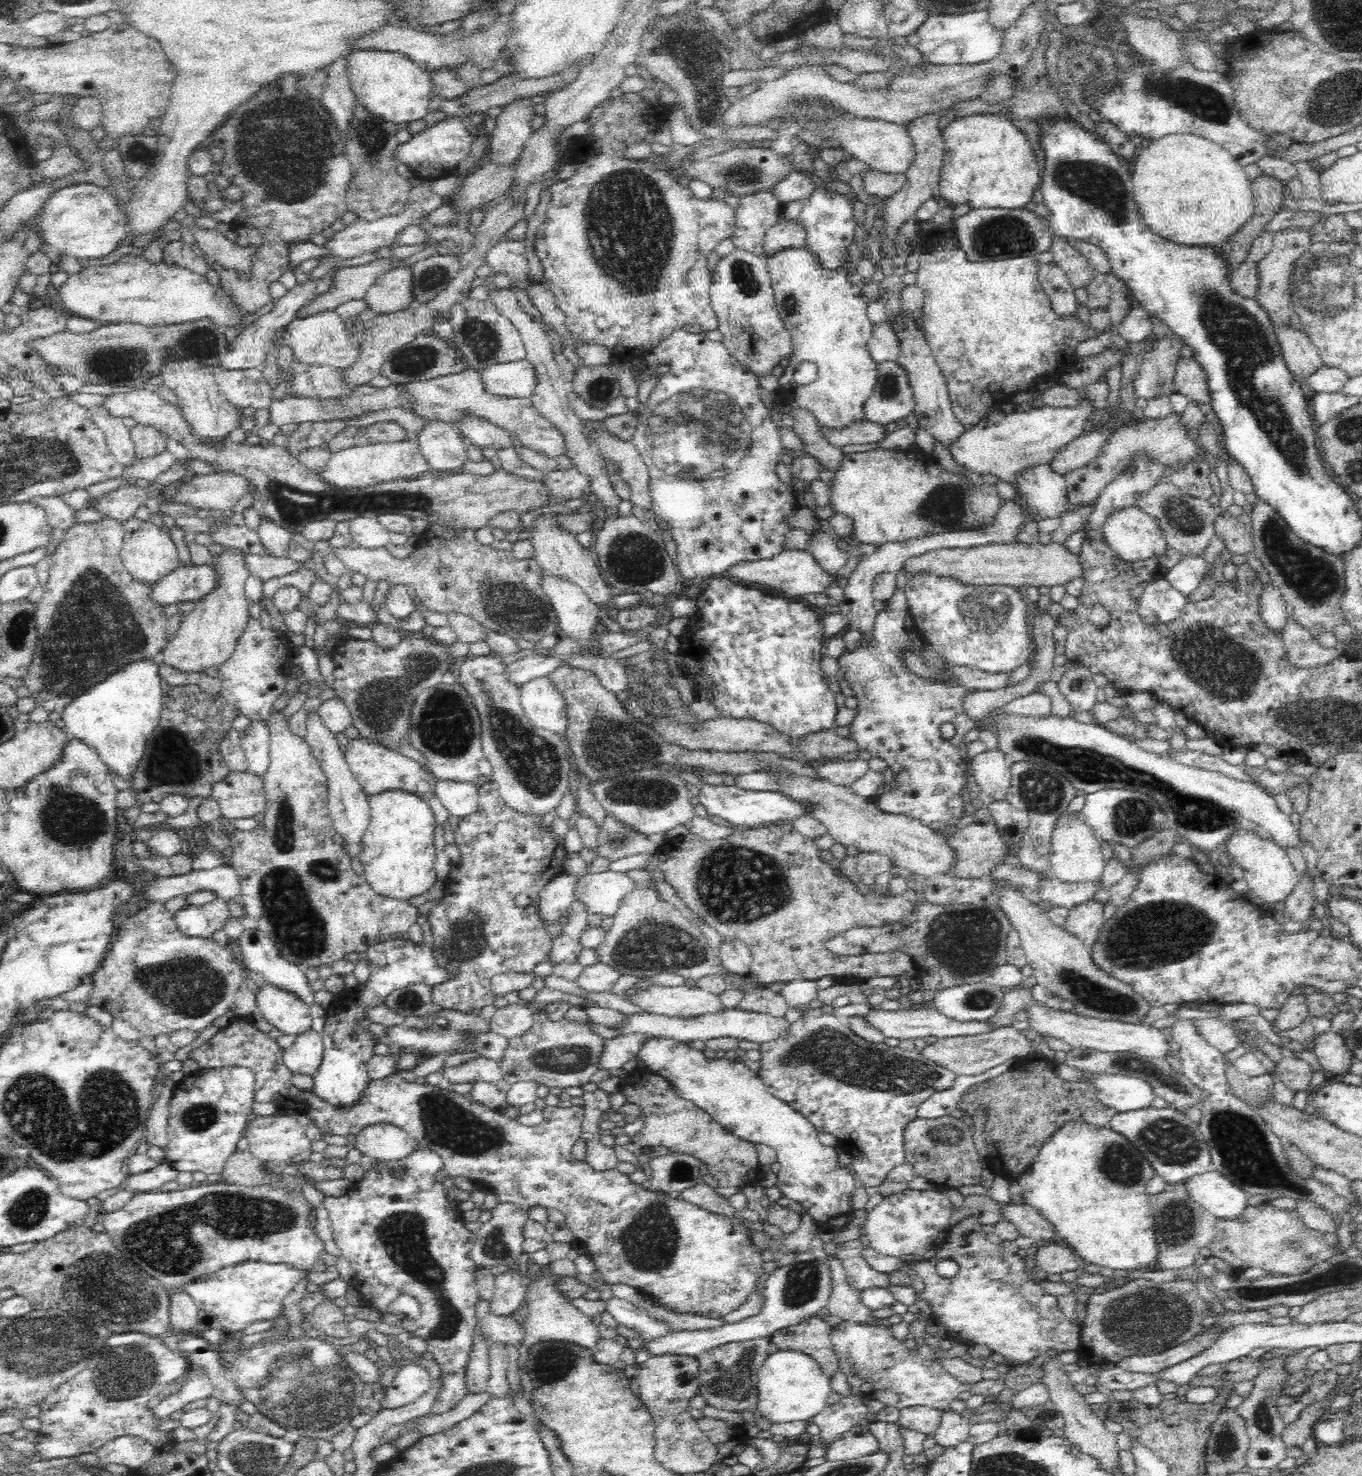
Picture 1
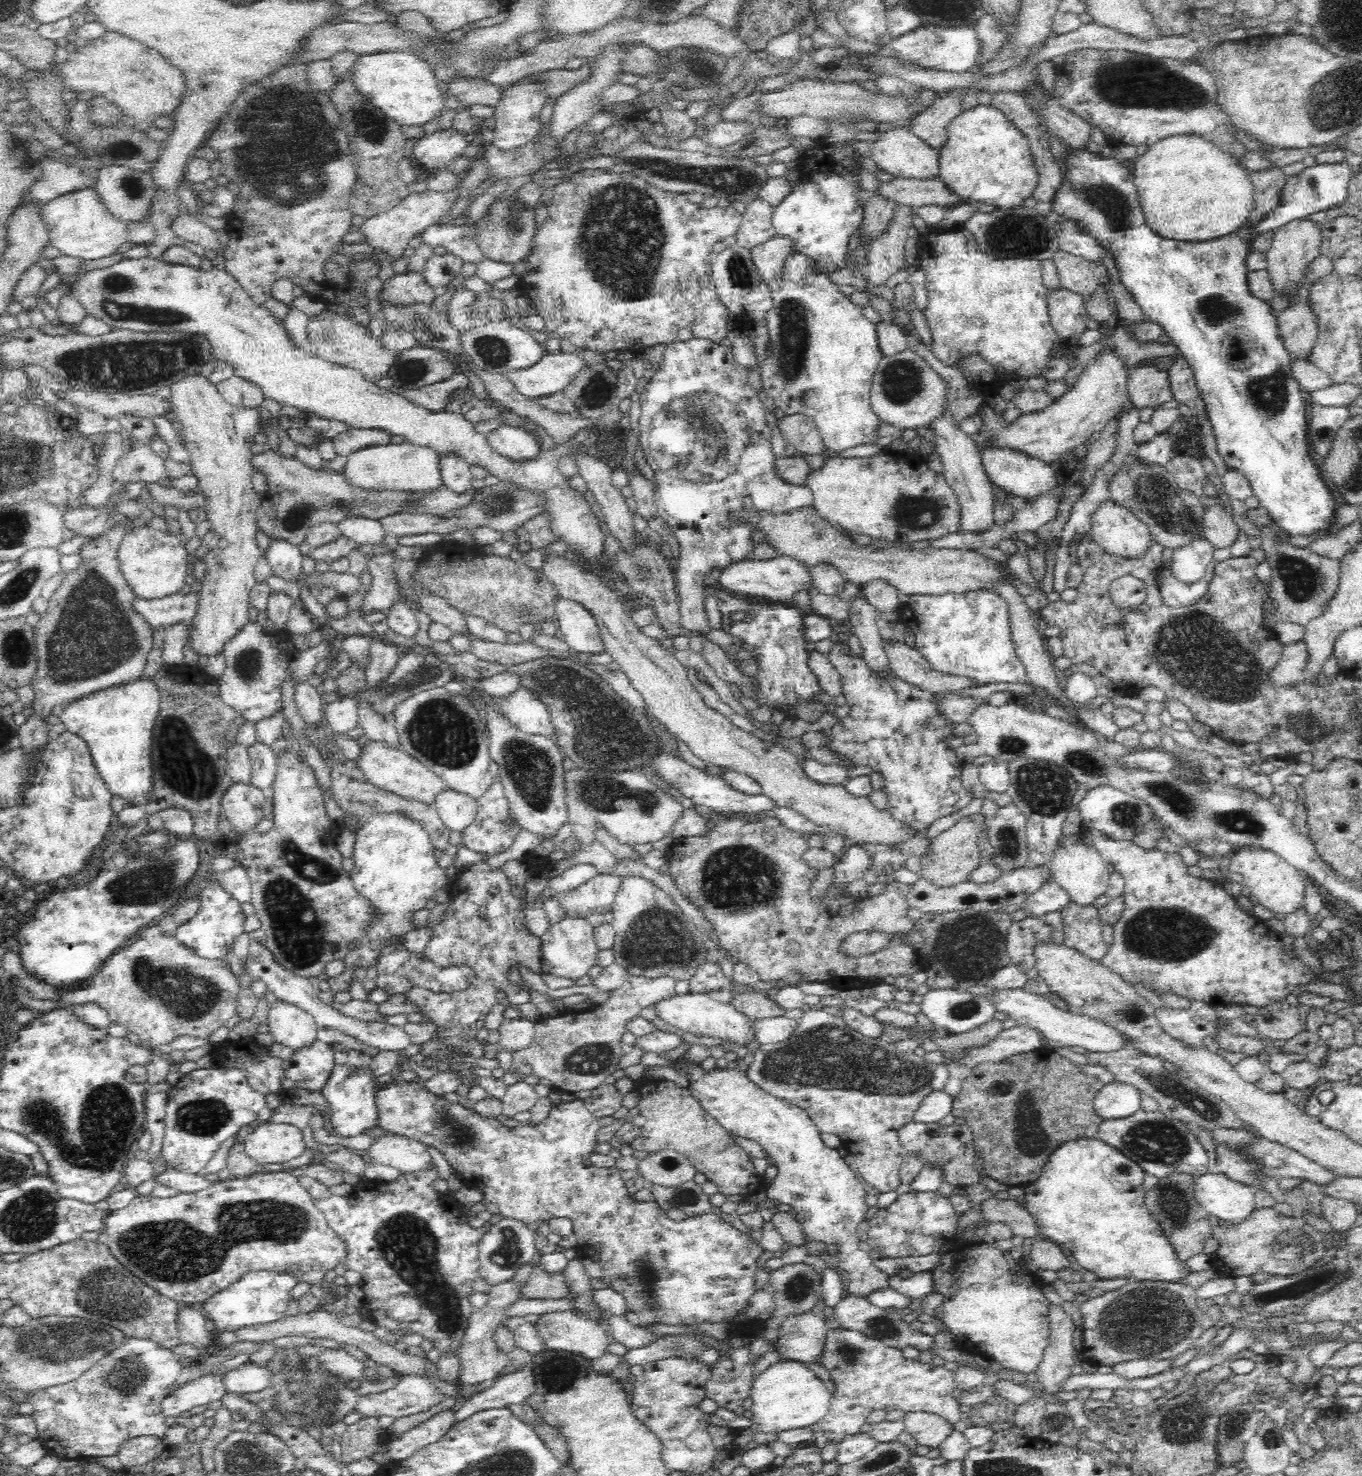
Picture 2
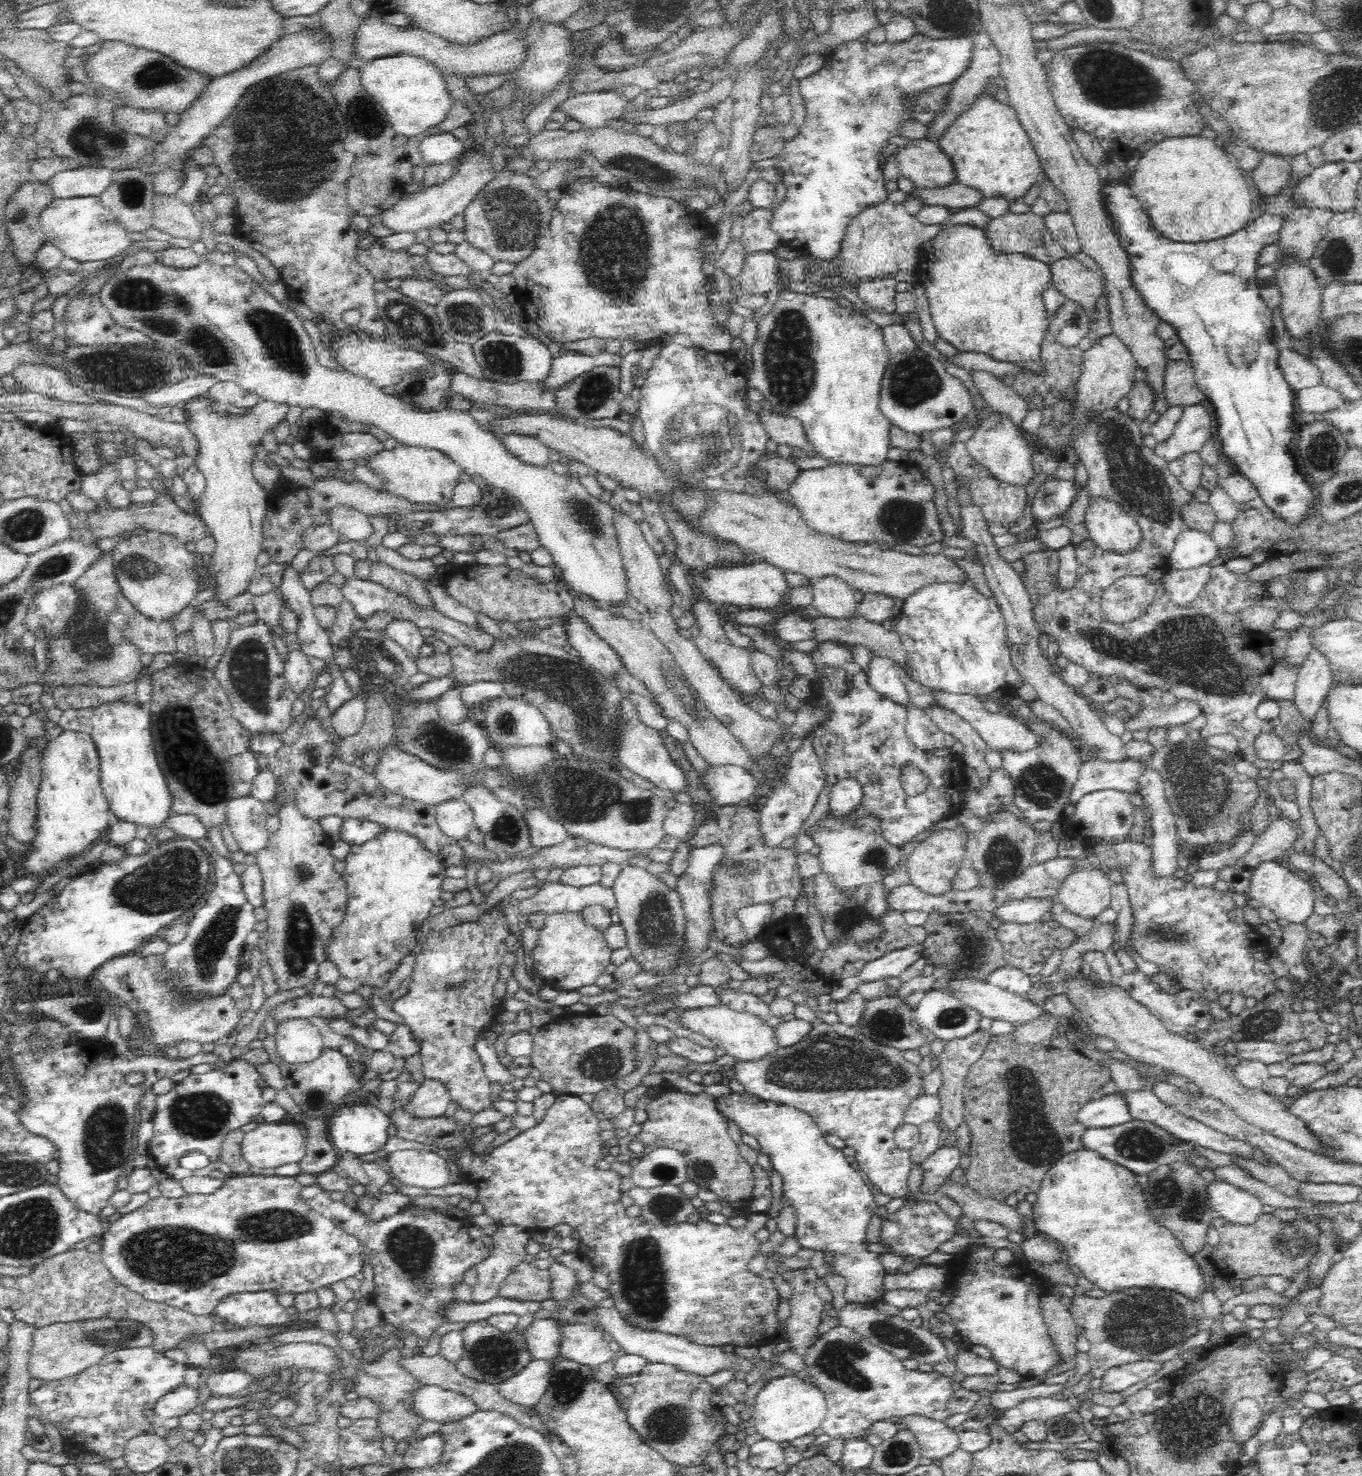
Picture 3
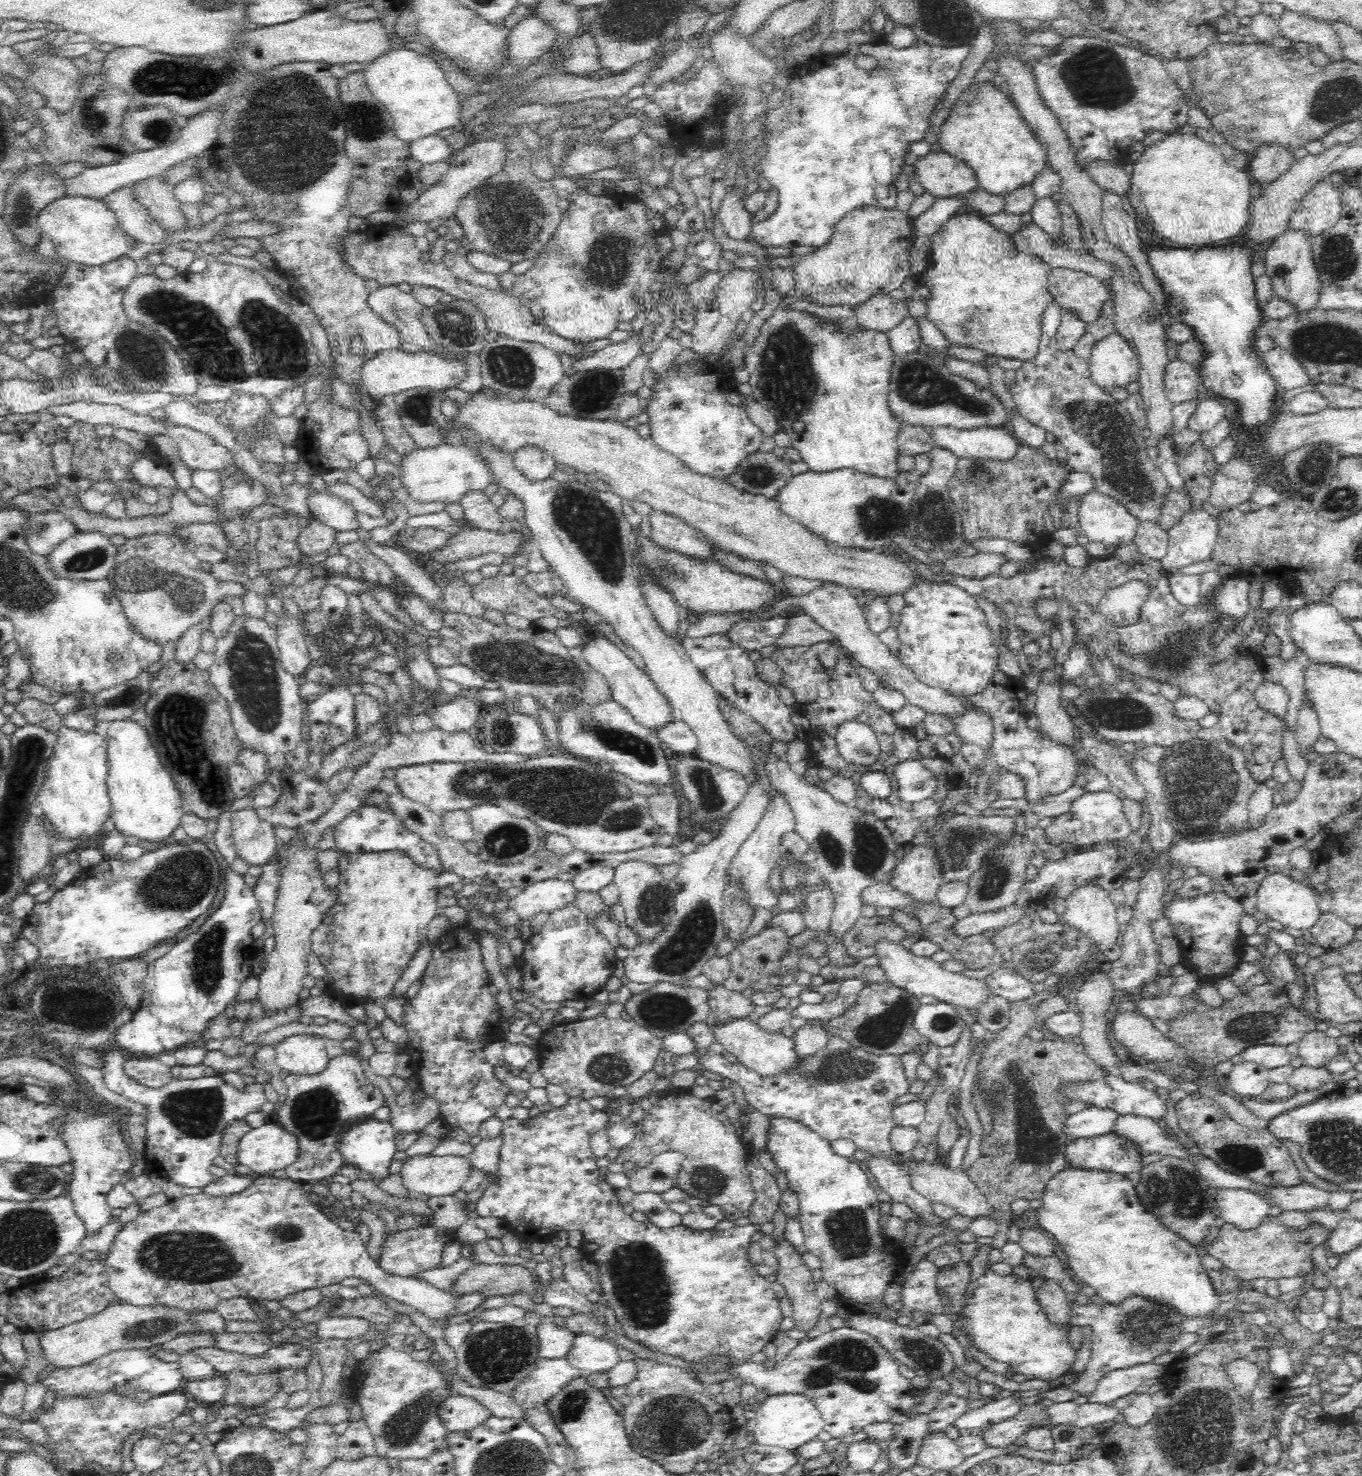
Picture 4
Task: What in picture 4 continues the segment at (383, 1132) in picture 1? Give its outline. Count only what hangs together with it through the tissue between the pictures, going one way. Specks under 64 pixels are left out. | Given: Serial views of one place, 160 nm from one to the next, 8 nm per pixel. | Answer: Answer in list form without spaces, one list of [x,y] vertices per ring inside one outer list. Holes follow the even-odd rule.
[[[428,1154],[407,1157],[400,1170],[402,1184],[413,1195],[448,1196],[462,1190],[472,1174],[468,1156]]]

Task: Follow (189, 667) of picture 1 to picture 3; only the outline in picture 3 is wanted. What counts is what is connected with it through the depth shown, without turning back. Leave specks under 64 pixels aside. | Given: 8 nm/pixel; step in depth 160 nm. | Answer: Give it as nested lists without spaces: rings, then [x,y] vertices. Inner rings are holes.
[[[206,394],[198,396],[192,402],[184,402],[183,405],[190,415],[190,424],[186,424],[186,426],[200,441],[200,450],[198,450],[195,465],[206,477],[207,488],[200,500],[198,514],[208,526],[216,544],[216,551],[210,562],[210,567],[214,571],[214,581],[216,581],[215,594],[212,599],[223,601],[244,593],[251,579],[256,575],[257,556],[262,551],[262,524],[269,510],[272,494],[261,488],[252,475],[252,461],[255,458],[254,446],[260,443],[264,434],[286,420],[290,405],[260,399],[247,413],[238,415],[227,411],[222,413],[222,407],[213,408],[213,403],[216,403],[215,400]]]

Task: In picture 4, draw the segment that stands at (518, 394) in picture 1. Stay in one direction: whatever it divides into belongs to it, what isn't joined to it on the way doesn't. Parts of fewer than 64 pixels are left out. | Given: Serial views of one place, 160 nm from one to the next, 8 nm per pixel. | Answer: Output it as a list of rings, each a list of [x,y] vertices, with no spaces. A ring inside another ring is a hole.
[[[646,321],[638,334],[635,333],[634,336],[628,336],[623,341],[612,343],[601,350],[594,351],[588,354],[584,360],[580,360],[580,362],[575,362],[574,360],[568,374],[595,368],[626,368],[636,356],[642,353],[644,344],[648,344],[652,340],[652,334],[656,334],[658,326],[660,326],[658,322]]]

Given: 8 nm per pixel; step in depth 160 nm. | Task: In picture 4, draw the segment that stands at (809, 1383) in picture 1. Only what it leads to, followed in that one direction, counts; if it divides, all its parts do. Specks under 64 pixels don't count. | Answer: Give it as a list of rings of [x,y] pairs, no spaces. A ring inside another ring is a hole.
[[[800,1394],[767,1397],[755,1411],[755,1418],[757,1424],[753,1429],[753,1442],[790,1451],[796,1451],[800,1446],[814,1440],[825,1427],[824,1419],[818,1409]]]

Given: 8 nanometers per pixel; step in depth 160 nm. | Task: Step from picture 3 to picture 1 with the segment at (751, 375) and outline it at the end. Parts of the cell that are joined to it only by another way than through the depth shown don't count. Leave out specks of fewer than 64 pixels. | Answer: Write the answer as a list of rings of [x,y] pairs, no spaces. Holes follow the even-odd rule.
[[[804,247],[778,252],[766,260],[775,293],[776,310],[783,327],[789,331],[791,337],[791,351],[783,362],[784,373],[778,377],[780,385],[776,400],[781,411],[788,404],[807,410],[813,414],[821,428],[829,433],[842,432],[858,422],[866,421],[864,404],[874,392],[877,379],[878,363],[872,359],[868,349],[868,340],[872,338],[875,324],[868,318],[867,306],[870,300],[864,296],[862,286],[850,283],[847,279],[846,270],[853,270],[855,263],[842,266],[838,270],[826,270],[816,260]],[[802,362],[812,362],[818,369],[816,379],[809,384],[798,384],[794,381],[794,370]]]

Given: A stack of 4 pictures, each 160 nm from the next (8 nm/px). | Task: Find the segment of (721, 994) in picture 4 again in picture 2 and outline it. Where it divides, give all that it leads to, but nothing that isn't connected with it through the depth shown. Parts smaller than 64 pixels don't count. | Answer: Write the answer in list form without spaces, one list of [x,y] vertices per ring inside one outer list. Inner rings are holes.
[[[732,992],[731,1006],[754,1021],[780,1017],[785,1014],[785,1011],[780,1009],[774,1000],[768,998],[766,994],[758,992],[751,994],[749,992],[740,992],[740,994]]]

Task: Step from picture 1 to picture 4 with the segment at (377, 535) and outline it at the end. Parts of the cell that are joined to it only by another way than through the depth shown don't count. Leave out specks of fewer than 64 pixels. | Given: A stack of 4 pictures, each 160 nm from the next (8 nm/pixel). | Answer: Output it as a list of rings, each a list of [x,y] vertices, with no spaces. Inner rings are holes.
[[[316,491],[310,494],[306,498],[306,507],[314,520],[318,520],[336,532],[356,531],[360,528],[354,508],[328,492]]]

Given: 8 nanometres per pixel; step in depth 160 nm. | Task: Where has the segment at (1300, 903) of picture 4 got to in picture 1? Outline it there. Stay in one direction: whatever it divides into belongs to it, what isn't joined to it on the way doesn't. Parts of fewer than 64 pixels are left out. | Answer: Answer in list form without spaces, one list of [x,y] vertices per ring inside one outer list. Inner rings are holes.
[[[1234,833],[1226,842],[1226,852],[1230,854],[1235,863],[1243,870],[1243,879],[1246,880],[1250,894],[1258,896],[1269,906],[1278,902],[1285,902],[1286,898],[1294,892],[1300,880],[1288,852],[1276,846],[1271,840],[1262,840],[1254,833]]]

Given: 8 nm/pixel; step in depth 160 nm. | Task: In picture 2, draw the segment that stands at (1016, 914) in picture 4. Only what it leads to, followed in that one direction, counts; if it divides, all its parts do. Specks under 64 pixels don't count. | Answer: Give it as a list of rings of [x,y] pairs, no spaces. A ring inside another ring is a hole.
[[[1050,880],[1048,884],[1044,884],[1038,892],[1028,897],[1021,905],[1017,917],[1034,917],[1041,918],[1044,914],[1050,912],[1058,912],[1068,903],[1072,903],[1068,895],[1060,888],[1060,885]]]

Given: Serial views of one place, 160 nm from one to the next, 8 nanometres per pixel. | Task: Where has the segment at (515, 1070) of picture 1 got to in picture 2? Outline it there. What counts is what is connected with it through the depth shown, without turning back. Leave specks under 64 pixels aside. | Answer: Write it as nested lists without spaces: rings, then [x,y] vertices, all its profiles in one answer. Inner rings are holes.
[[[630,975],[626,983],[614,991],[604,1004],[592,1006],[590,1012],[576,1012],[554,1018],[546,1018],[535,1023],[535,1038],[531,1046],[524,1051],[513,1054],[512,1067],[523,1078],[533,1075],[538,1078],[547,1078],[552,1082],[554,1089],[559,1092],[575,1093],[580,1090],[594,1090],[602,1086],[620,1066],[620,1058],[626,1054],[622,1043],[622,1034],[627,1032],[627,1025],[646,1007],[655,1005],[674,997],[676,980],[663,977],[650,979],[646,976]]]

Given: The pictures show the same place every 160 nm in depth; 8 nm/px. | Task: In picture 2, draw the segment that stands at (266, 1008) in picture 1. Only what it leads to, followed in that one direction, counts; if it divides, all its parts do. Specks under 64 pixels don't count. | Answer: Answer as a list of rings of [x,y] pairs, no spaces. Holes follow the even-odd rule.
[[[277,1000],[268,1011],[266,1023],[276,1043],[295,1052],[310,1047],[317,1040],[319,1027],[315,1019],[298,1006]]]

